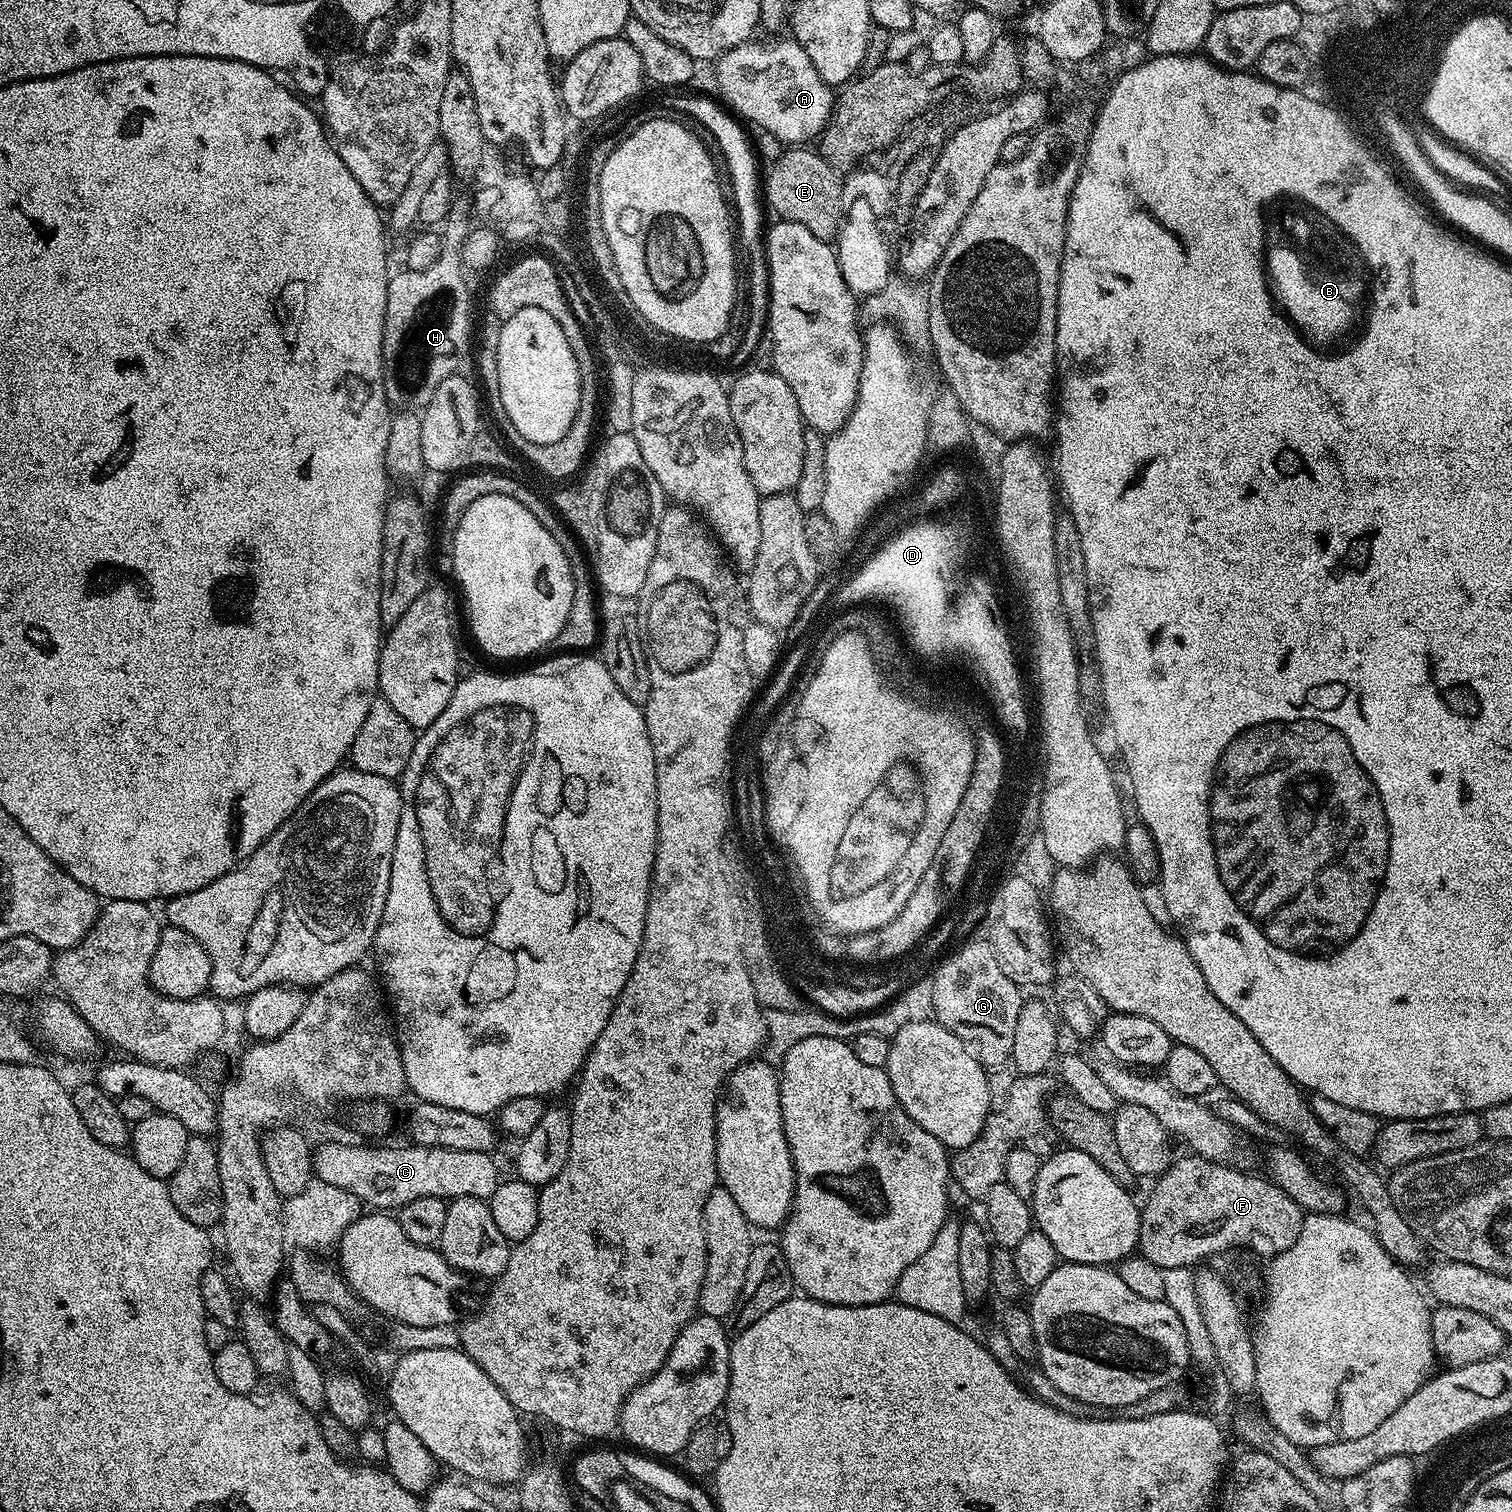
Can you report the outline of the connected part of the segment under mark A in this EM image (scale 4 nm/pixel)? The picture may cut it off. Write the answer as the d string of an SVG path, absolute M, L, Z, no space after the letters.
M787 39L770 43L751 40L742 46L736 46L734 50L722 53L718 59L703 61L694 72L690 82L691 89L717 98L735 115L740 114L744 119L750 120L754 125L784 142L786 146L802 146L815 141L827 128L835 109L836 96L833 87L818 74L810 56L800 44L793 39Z

